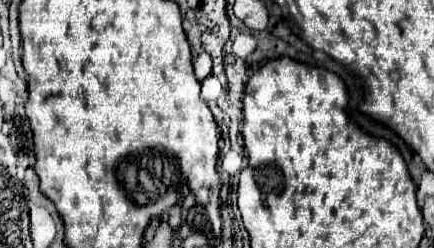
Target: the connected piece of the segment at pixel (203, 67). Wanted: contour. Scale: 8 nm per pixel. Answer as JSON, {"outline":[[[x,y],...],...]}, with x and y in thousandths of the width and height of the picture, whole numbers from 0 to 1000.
{"outline":[[[475,210],[456,218],[456,234],[447,242],[447,298],[452,298],[452,315],[456,315],[461,331],[465,331],[475,306],[488,298],[488,242],[484,242],[484,226],[479,226]]]}

